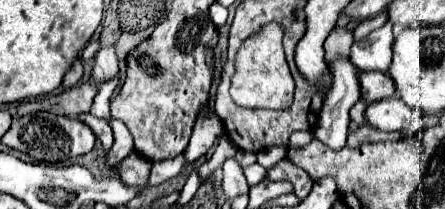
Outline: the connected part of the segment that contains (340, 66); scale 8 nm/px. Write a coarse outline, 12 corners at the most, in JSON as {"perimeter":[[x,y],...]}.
{"perimeter":[[333,62],[315,138],[347,146],[349,110],[359,100],[355,66]]}

